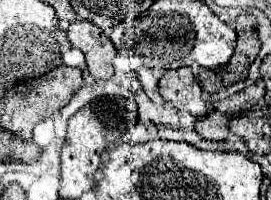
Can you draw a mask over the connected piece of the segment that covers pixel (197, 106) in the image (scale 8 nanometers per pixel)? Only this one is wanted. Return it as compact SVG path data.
M190 67L168 69L160 77L160 95L164 101L172 103L176 109L186 109L194 117L206 115L206 105L202 101L202 89Z

